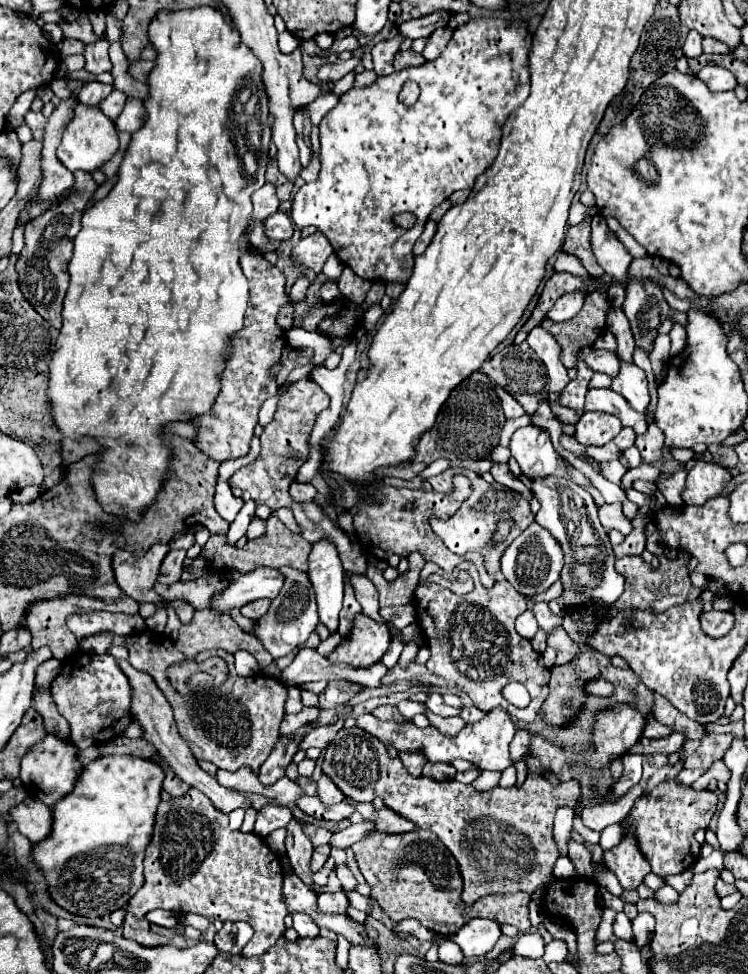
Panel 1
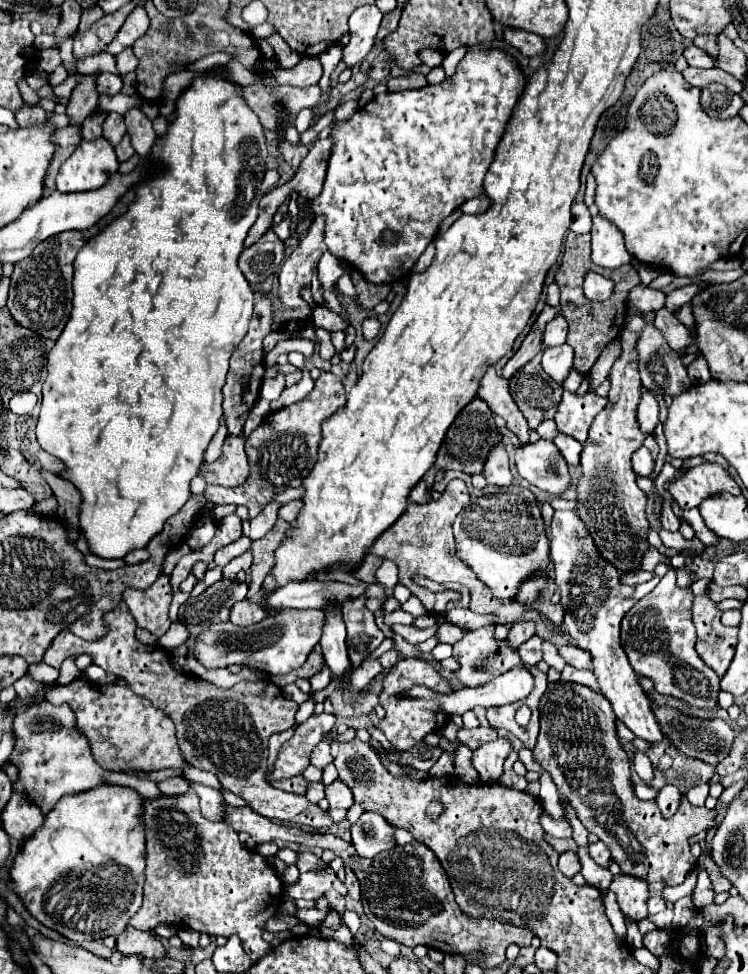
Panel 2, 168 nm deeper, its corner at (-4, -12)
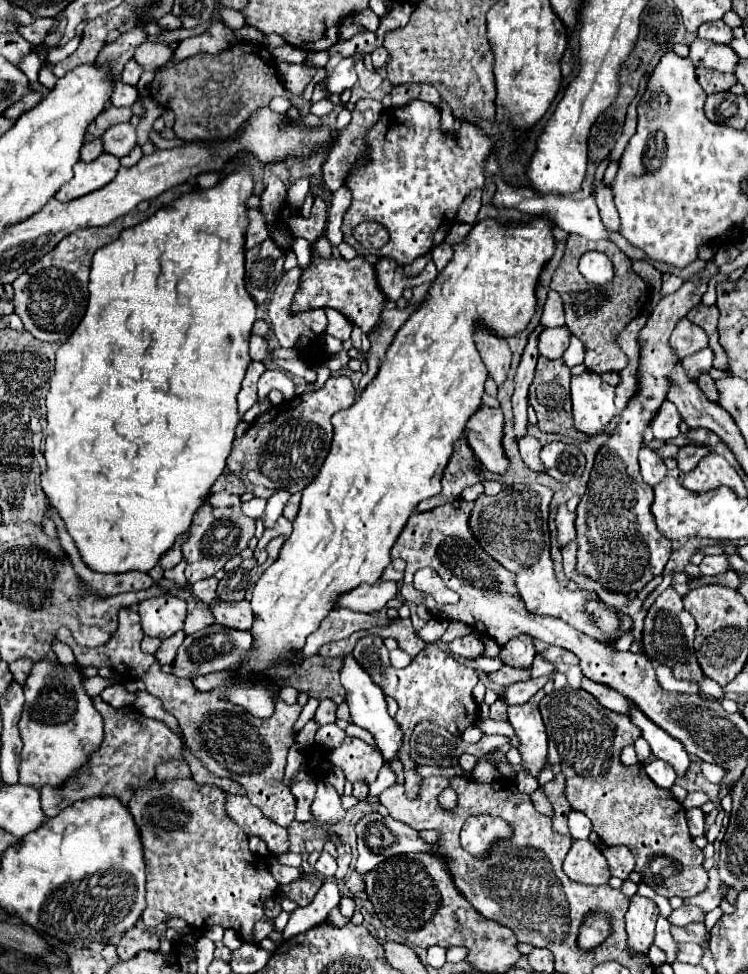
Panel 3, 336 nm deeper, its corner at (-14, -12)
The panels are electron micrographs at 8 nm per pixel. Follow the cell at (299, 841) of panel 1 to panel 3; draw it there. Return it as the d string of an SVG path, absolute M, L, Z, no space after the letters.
M321 852L319 860L317 860L317 864L315 864L315 870L317 870L317 874L319 874L319 876L331 878L331 876L335 874L335 870L337 870L335 858L333 858L333 856L329 856L327 852Z

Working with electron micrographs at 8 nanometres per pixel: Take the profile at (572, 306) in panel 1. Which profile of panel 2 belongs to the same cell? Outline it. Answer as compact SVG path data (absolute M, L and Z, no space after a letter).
M563 316L553 318L543 332L543 348L553 348L553 346L561 346L565 342L567 336L567 322Z

